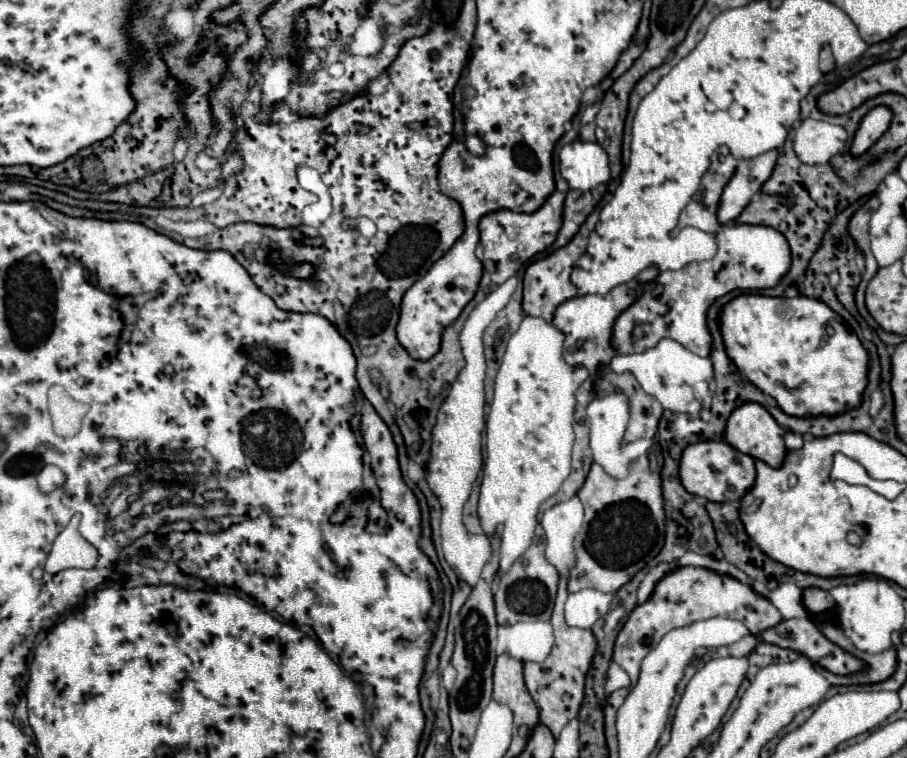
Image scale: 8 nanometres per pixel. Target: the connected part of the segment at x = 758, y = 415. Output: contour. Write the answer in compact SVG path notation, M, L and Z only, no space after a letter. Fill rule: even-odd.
M757 403L737 407L731 413L731 417L727 421L727 429L725 429L725 439L729 441L729 445L733 445L741 453L747 453L755 459L765 461L771 467L783 465L783 459L787 453L787 447L783 443L783 435L785 435L785 429L777 425L777 421L769 415L769 411L763 405L757 405Z

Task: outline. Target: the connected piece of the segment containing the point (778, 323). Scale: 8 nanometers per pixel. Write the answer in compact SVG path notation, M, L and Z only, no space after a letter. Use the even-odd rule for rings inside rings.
M739 295L723 307L719 321L725 349L731 361L749 381L753 381L753 385L757 385L763 393L771 395L785 413L793 417L833 417L861 405L863 391L867 387L869 353L861 345L859 337L851 333L843 319L823 301L803 295L795 299Z

